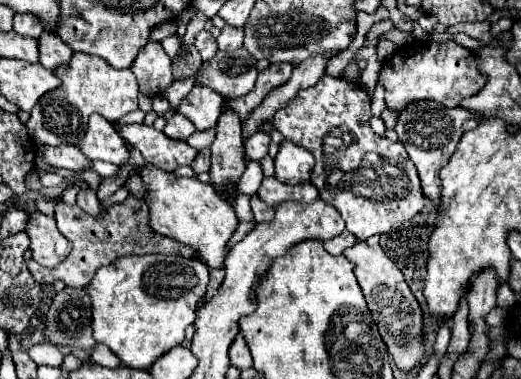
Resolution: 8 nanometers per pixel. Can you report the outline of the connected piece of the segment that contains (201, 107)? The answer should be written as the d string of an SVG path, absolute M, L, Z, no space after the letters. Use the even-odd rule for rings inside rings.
M196 85L190 95L180 103L178 113L188 117L198 131L206 131L216 127L216 121L222 113L224 107L224 97L214 93L212 89L204 85Z

